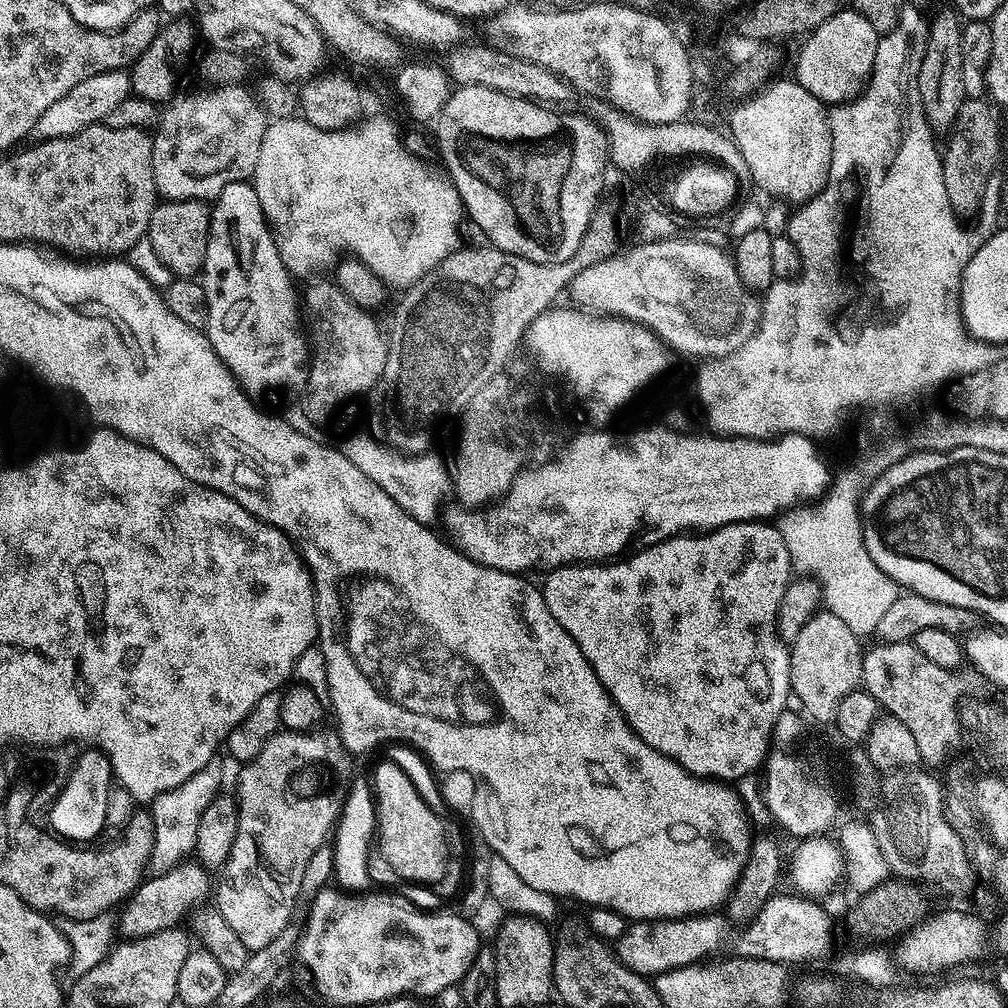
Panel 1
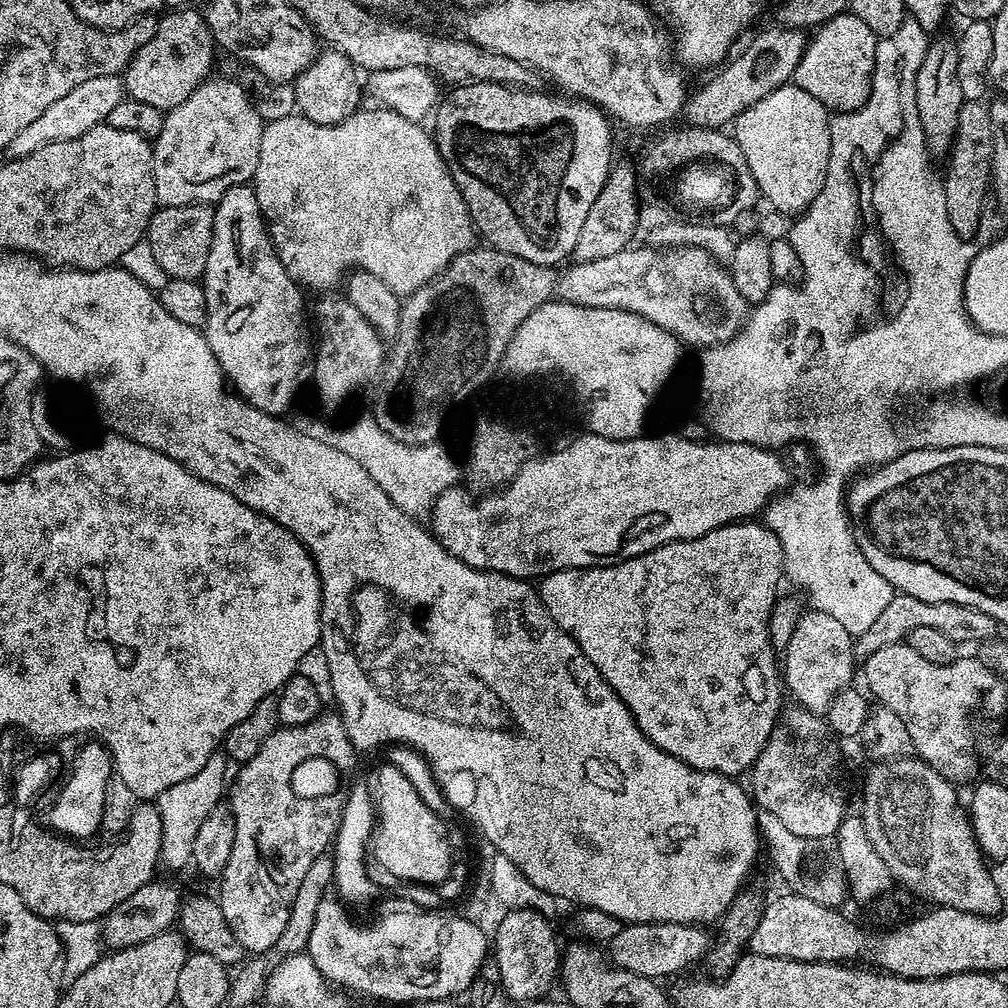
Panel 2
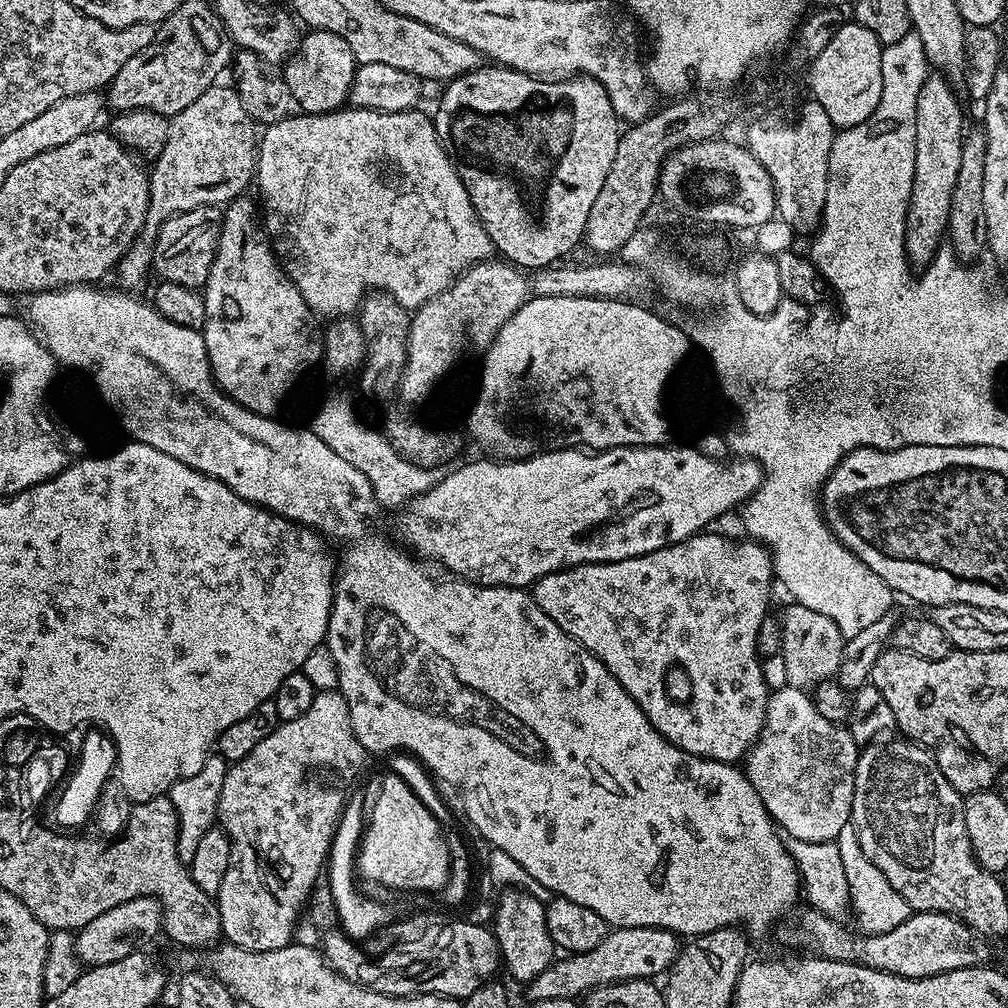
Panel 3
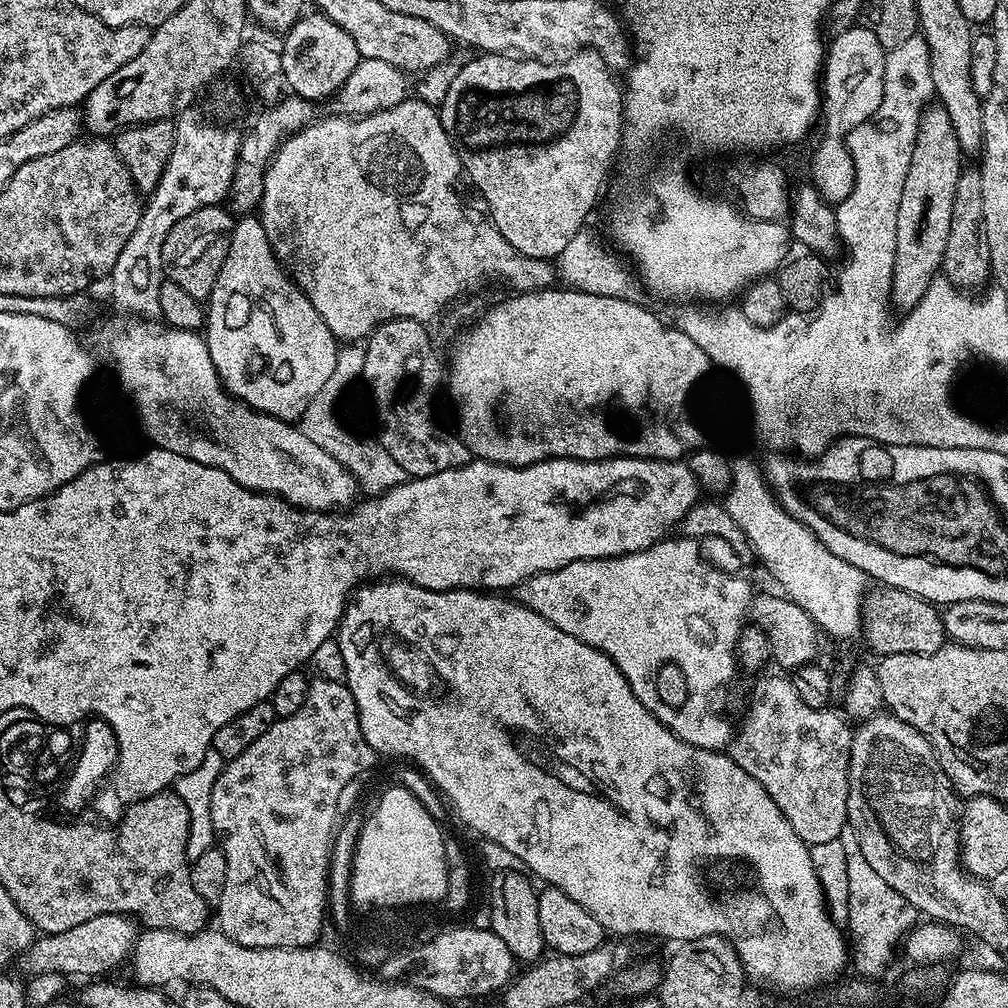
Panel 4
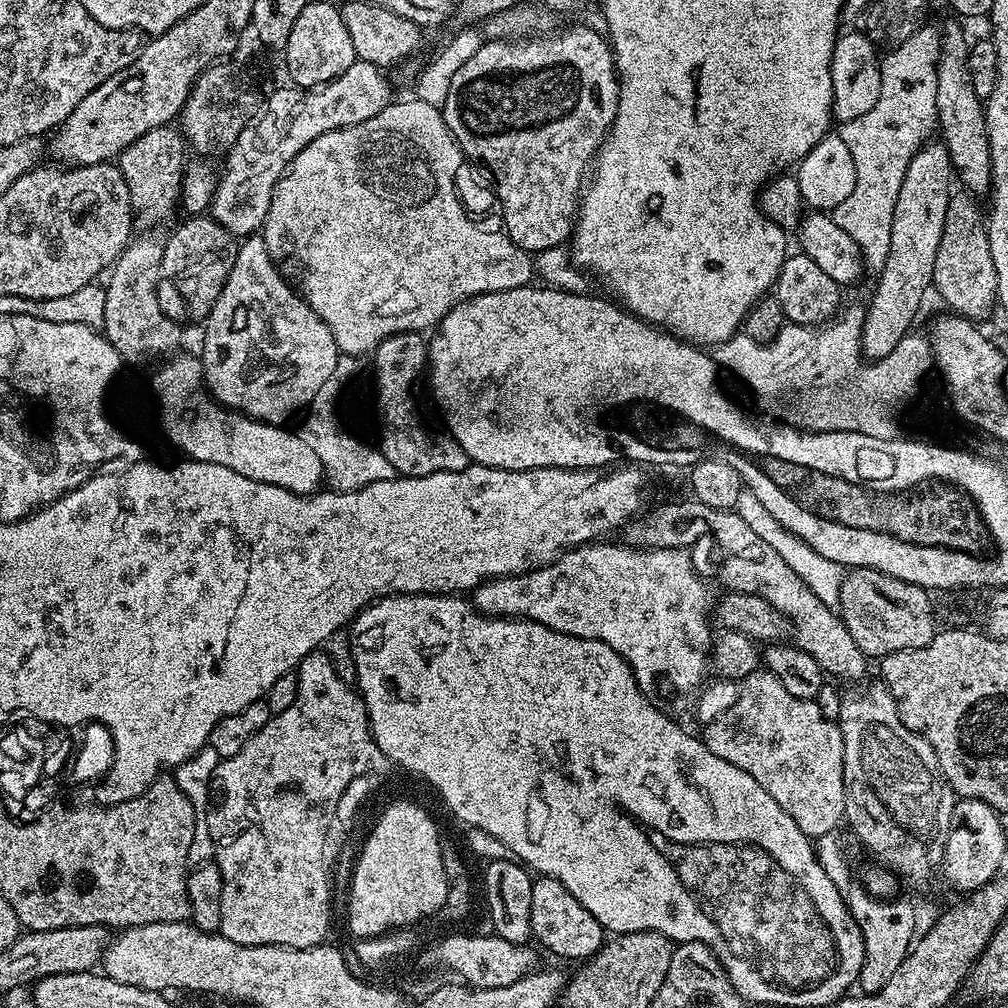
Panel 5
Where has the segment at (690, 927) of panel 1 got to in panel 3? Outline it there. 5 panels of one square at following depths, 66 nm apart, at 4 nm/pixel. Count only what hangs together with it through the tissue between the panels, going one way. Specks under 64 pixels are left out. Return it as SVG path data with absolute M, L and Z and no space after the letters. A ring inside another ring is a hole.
M612 928L594 950L565 955L565 960L553 959L552 964L527 985L529 1001L576 1000L605 984L616 984L623 980L651 981L658 978L656 976L663 977L676 960L681 947L681 937L665 928Z

